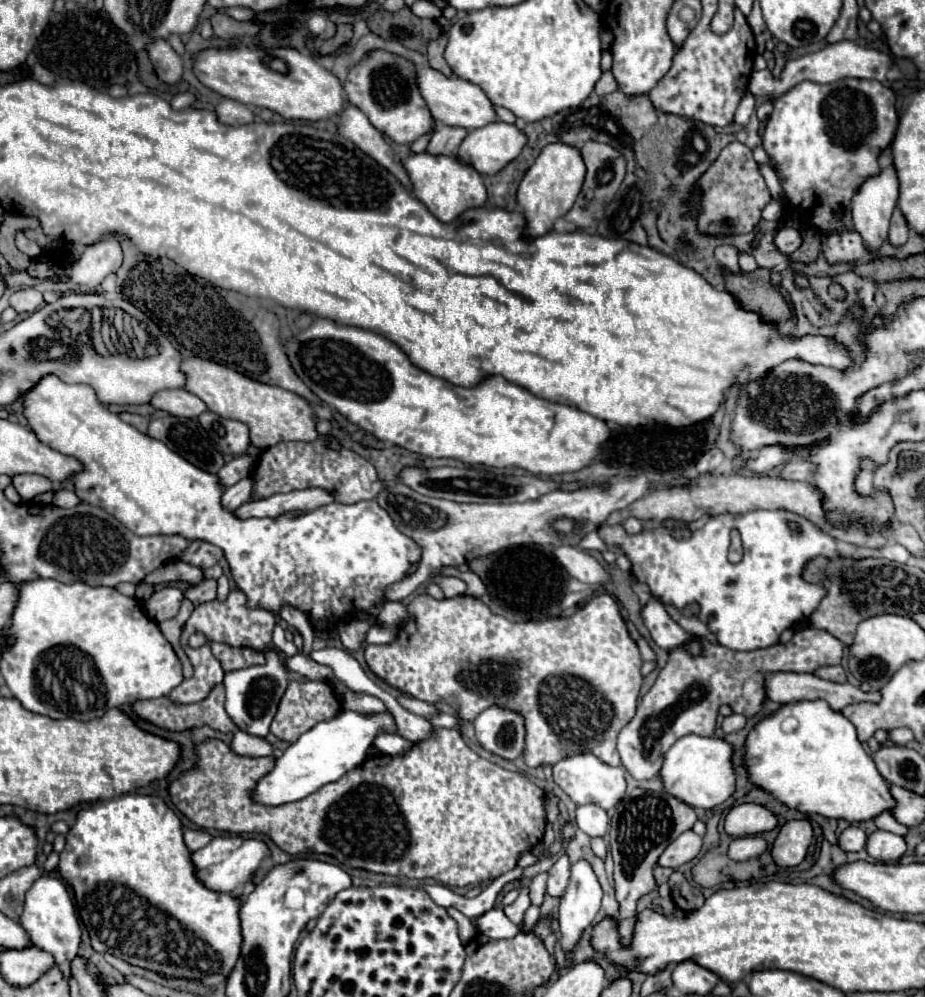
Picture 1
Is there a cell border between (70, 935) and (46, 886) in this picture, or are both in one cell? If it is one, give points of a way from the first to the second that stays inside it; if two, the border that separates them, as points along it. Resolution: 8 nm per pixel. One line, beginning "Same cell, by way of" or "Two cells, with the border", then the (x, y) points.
Same cell, by way of (69, 925), (52, 910)

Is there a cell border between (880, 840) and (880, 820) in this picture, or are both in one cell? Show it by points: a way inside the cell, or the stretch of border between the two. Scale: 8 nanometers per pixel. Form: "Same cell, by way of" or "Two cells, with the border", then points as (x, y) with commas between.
Two cells, with the border (877, 829), (881, 829), (882, 831), (889, 831), (890, 833), (895, 833), (896, 835), (900, 835), (900, 837), (904, 837)

